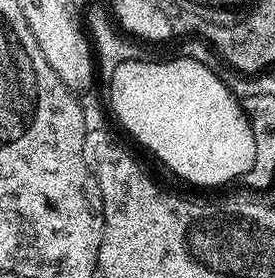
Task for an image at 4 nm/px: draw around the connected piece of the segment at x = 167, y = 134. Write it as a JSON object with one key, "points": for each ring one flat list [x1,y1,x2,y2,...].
{"points":[[149,59,125,61,110,72,111,107,120,125,141,146,148,147,173,174,199,187,219,187,230,179,242,180,253,165,255,146,253,129,237,95,235,99,234,93,195,59,167,59,164,63,150,63]]}

